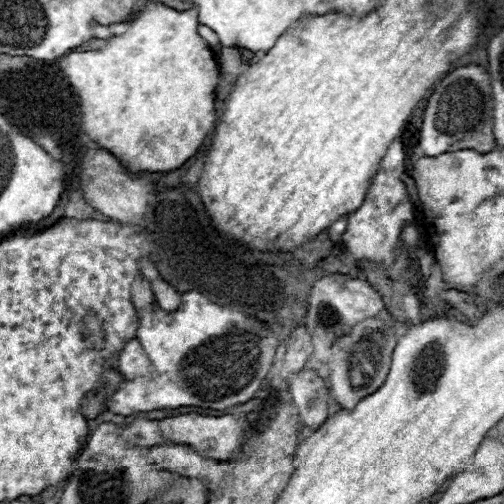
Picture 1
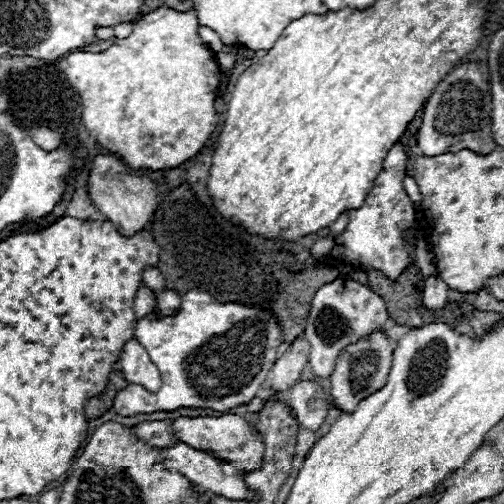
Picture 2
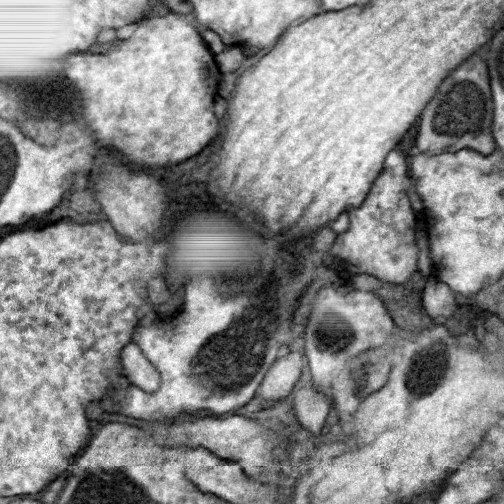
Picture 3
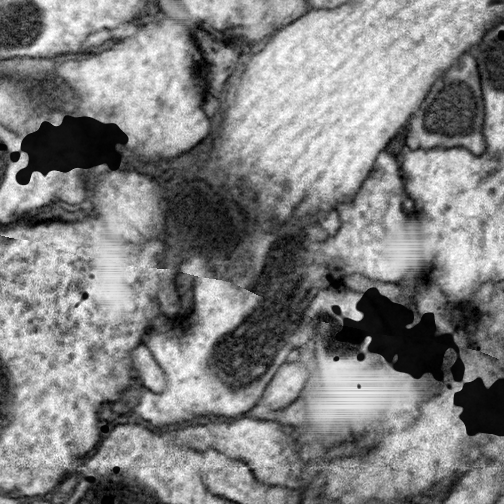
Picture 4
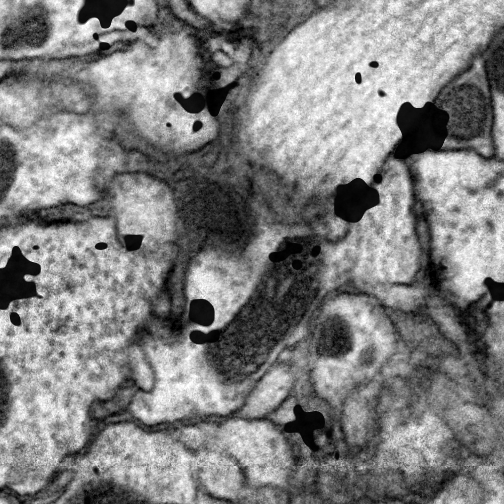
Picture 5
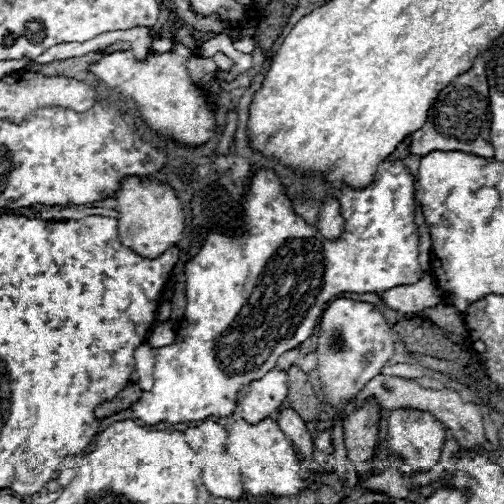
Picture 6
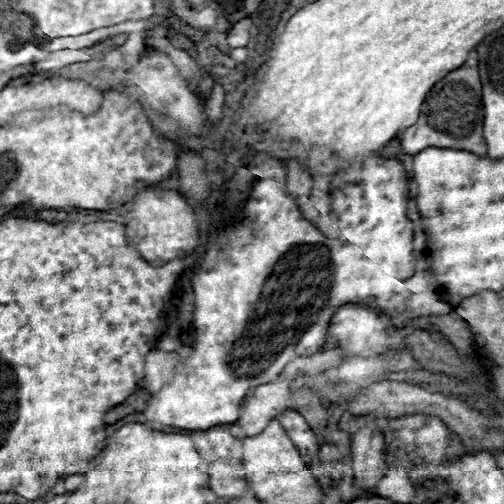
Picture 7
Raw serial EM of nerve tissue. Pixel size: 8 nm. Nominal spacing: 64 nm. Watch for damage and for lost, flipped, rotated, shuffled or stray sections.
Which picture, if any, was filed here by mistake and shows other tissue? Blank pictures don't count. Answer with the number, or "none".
none

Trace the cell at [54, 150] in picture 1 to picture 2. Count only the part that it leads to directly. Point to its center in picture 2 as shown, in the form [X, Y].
[49, 139]

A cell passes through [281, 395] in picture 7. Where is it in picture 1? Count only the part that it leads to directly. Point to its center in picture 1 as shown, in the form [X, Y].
[299, 346]

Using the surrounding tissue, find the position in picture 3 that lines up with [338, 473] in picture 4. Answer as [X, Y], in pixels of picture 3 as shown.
[329, 472]

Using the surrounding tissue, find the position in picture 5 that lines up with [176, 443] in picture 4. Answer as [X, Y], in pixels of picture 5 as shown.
[167, 442]

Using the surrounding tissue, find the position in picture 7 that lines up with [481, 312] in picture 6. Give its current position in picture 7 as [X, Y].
[474, 307]

